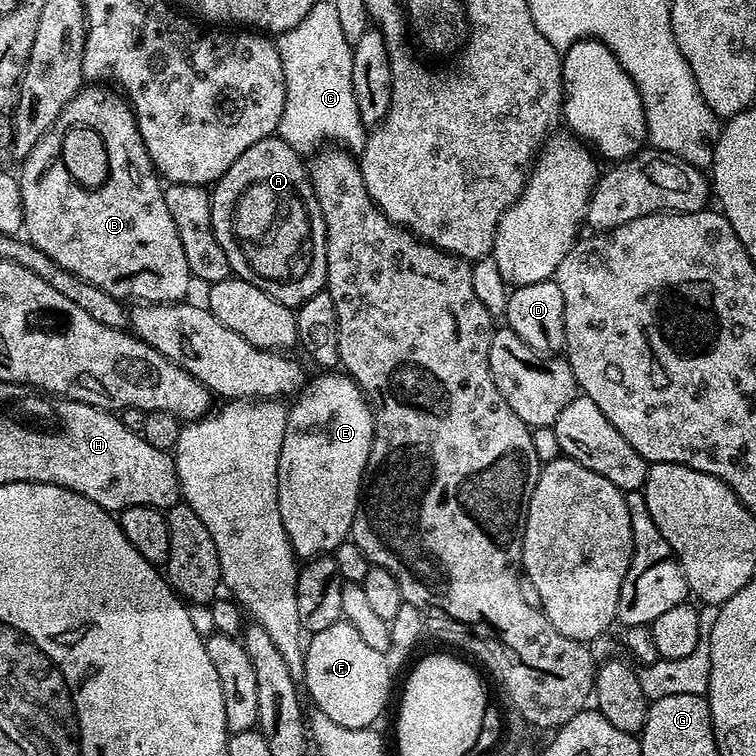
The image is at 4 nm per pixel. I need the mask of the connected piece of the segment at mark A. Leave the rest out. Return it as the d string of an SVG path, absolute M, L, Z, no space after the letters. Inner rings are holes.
M273 134L262 138L262 142L254 142L254 146L250 146L250 150L245 150L239 158L234 162L234 166L230 166L230 170L226 170L226 174L222 174L211 189L212 198L212 229L214 230L214 238L218 238L218 246L222 246L222 250L226 250L226 262L230 262L230 270L232 276L237 280L245 280L254 286L258 286L258 290L266 290L266 294L270 294L270 298L274 298L278 302L282 302L290 309L297 309L302 302L306 302L306 298L314 298L314 294L325 291L328 283L328 263L326 262L326 222L322 214L322 206L318 206L318 198L312 189L312 181L308 179L308 170L301 153L294 151L291 146L280 139L279 135Z

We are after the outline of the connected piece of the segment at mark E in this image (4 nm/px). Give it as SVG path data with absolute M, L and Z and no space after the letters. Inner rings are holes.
M328 370L316 381L307 383L303 390L291 401L288 409L288 421L286 422L286 438L282 438L282 454L278 458L278 478L280 479L280 489L278 490L278 510L282 514L282 526L292 543L292 551L300 558L315 558L325 554L335 553L336 548L349 539L352 530L352 519L356 517L356 510L360 506L362 495L362 485L366 479L368 470L368 459L372 449L372 439L374 438L374 422L372 421L372 408L368 404L368 399L364 392L352 380L351 376L340 370Z

